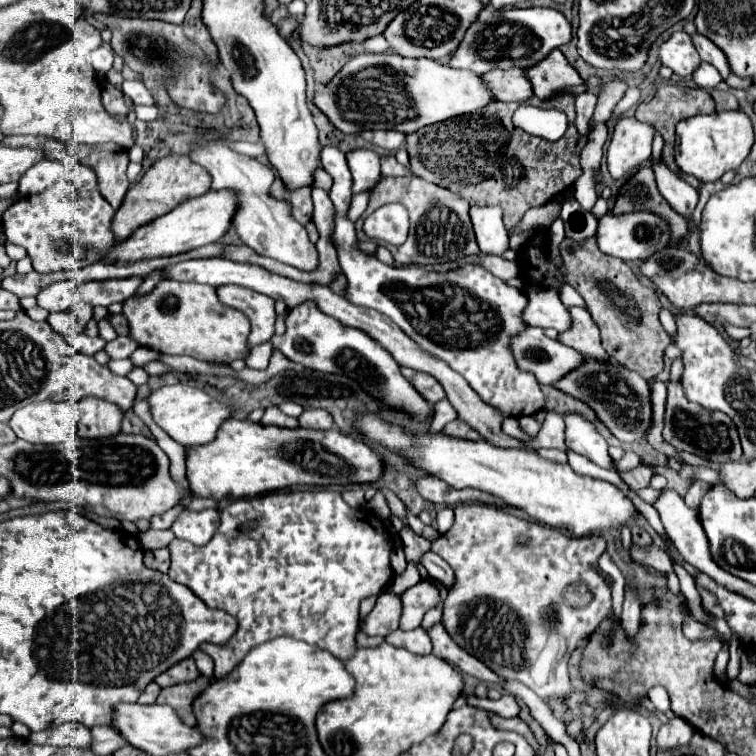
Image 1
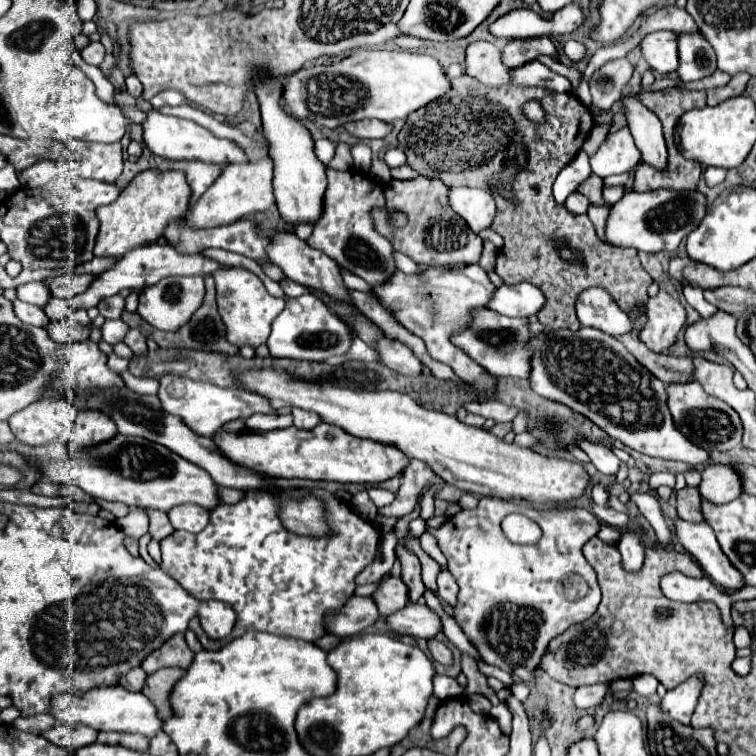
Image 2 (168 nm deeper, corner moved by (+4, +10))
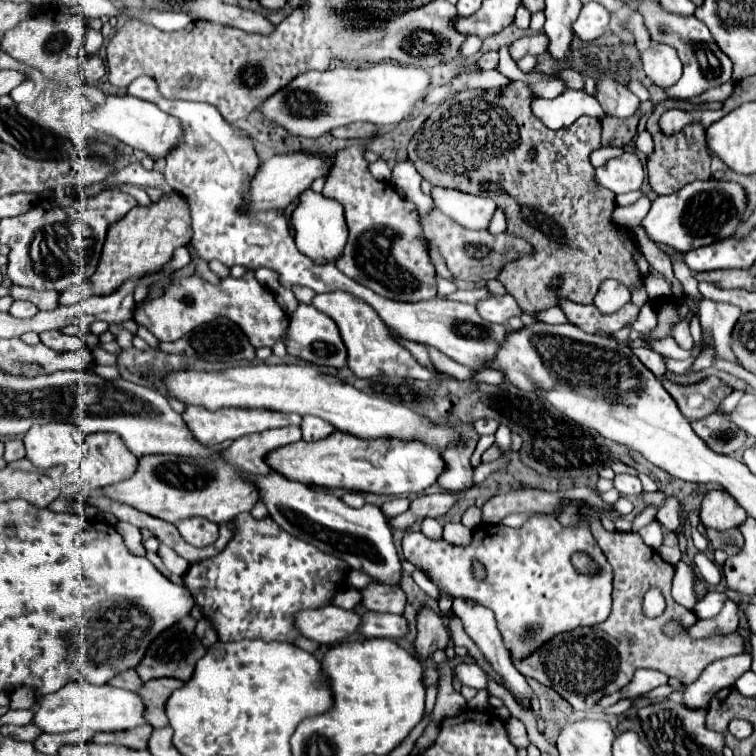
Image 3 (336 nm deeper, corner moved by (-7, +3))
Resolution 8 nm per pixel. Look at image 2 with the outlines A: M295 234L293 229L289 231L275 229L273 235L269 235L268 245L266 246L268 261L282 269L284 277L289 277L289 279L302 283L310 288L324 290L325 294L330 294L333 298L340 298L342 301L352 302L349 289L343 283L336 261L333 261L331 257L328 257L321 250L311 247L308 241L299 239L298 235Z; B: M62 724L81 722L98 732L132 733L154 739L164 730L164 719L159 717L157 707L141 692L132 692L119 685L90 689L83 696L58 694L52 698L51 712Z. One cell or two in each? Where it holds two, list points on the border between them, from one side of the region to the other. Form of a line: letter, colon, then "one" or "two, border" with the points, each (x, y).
A: one
B: one

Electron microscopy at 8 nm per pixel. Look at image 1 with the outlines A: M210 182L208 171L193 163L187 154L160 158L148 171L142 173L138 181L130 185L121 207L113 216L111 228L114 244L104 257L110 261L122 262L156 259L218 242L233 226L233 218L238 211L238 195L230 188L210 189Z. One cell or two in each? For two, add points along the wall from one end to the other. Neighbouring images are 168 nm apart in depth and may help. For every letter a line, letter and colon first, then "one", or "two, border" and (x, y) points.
A: two, border (210, 190), (186, 199), (175, 208), (139, 226), (124, 240), (114, 244)

